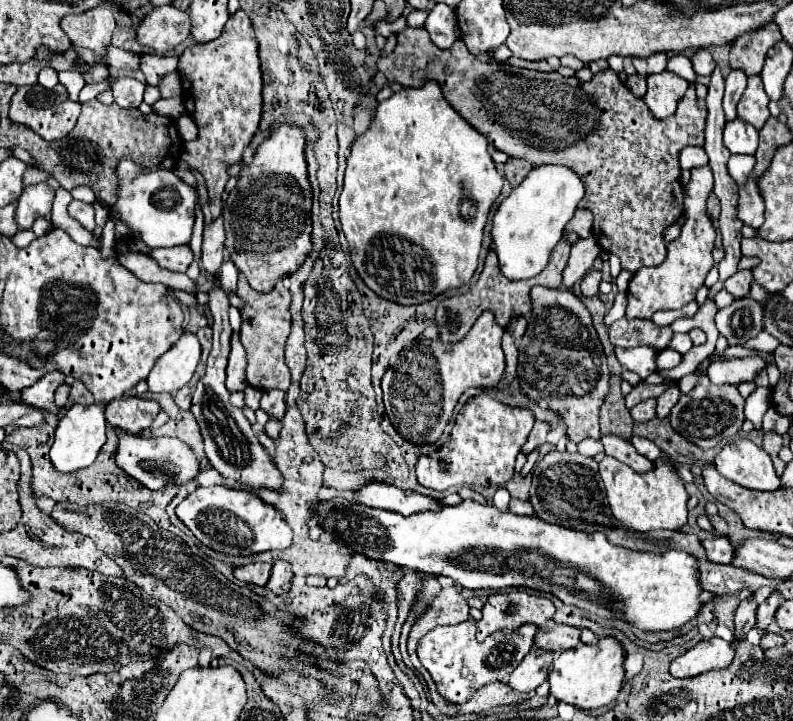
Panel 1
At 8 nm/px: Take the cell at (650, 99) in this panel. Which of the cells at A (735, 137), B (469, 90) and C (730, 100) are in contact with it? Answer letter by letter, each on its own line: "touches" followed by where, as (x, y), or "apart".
A: apart
B: touches (669, 115)
C: apart

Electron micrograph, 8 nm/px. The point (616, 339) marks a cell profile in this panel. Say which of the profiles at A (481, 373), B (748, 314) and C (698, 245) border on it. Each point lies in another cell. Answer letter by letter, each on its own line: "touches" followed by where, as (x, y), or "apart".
A: apart
B: apart
C: touches (638, 317)

